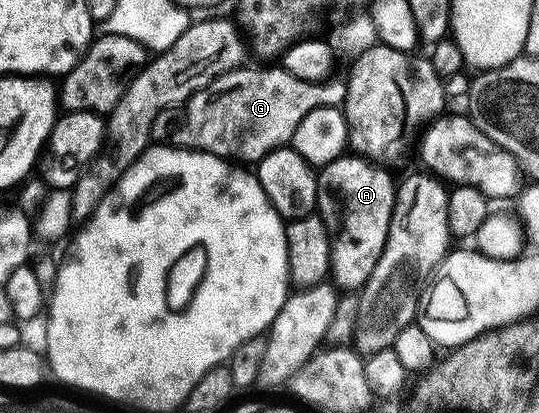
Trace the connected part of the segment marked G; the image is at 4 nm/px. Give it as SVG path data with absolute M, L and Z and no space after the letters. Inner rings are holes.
M283 68L245 69L227 71L191 95L184 103L183 117L171 139L172 145L183 150L201 150L234 164L256 164L271 151L292 143L295 128L299 128L307 112L324 106L341 106L345 100L344 81L308 82L291 76Z

